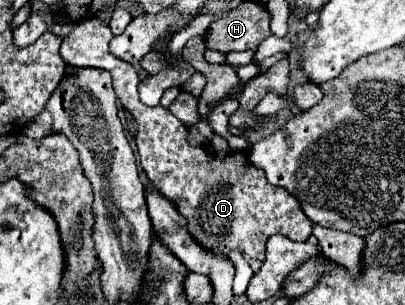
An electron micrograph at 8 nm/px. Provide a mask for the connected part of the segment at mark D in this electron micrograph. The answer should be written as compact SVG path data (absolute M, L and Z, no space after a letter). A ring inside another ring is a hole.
M85 19L81 21L69 37L63 39L61 45L61 55L69 65L79 65L79 67L99 67L105 69L113 75L113 87L115 93L121 101L121 105L135 117L137 121L137 151L139 151L139 161L151 183L169 199L177 205L177 211L187 219L189 233L205 251L213 251L215 255L225 255L229 257L231 251L239 251L243 257L251 259L265 259L265 241L273 233L285 233L291 241L307 241L311 235L311 221L305 217L305 213L299 207L299 201L289 195L283 187L275 187L265 179L265 171L255 167L249 161L249 155L245 151L231 151L225 155L225 159L217 157L211 149L205 149L205 145L191 145L189 143L189 127L181 123L169 109L157 105L157 107L147 107L141 103L137 85L139 85L139 75L131 63L125 63L123 59L117 59L109 51L109 41L113 39L113 33L109 25L101 23L99 19Z

